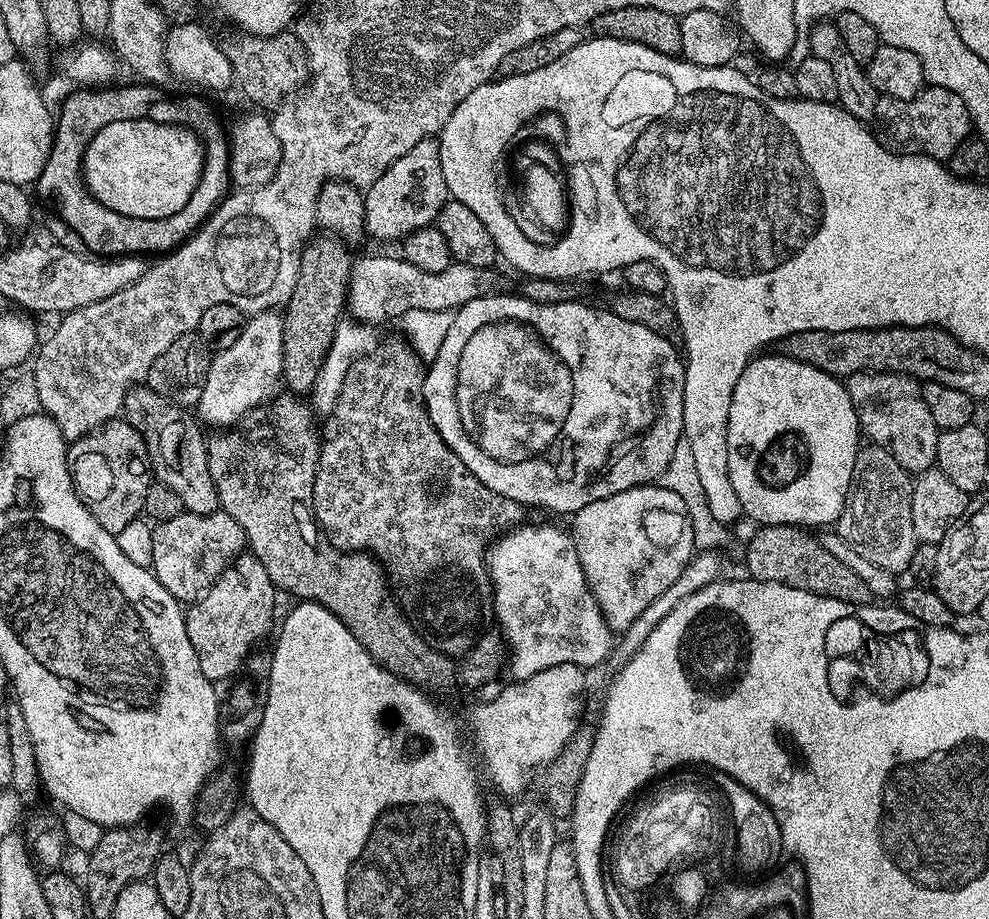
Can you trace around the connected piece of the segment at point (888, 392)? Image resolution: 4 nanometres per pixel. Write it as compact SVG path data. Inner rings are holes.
M859 372L847 377L846 387L850 394L850 402L854 402L861 431L867 439L868 437L871 439L869 440L871 443L877 447L891 447L895 460L910 474L917 476L935 467L940 429L931 417L930 410L927 409L921 381L897 372Z

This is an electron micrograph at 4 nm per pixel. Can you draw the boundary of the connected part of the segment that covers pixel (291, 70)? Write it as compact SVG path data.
M232 30L225 40L219 41L219 45L233 67L238 88L240 86L250 103L268 108L264 110L275 109L283 100L299 92L310 75L308 54L292 30L273 36L252 36L249 32Z

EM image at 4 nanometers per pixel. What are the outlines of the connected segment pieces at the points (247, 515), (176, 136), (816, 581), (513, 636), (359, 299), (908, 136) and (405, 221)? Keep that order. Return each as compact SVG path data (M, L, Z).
M277 394L271 400L255 407L251 412L241 416L237 424L232 425L227 430L217 431L216 436L209 435L208 442L208 461L210 462L210 476L214 478L214 486L218 490L220 498L220 508L226 514L230 514L230 518L234 518L234 522L238 522L238 526L242 526L247 547L250 549L251 555L258 558L258 562L262 562L262 566L266 566L266 574L270 574L270 582L281 593L289 592L292 596L297 596L297 601L314 600L316 603L326 606L328 610L333 612L350 630L350 634L354 634L354 638L358 638L358 642L362 642L362 646L369 652L378 663L390 670L396 676L400 676L408 683L416 685L417 688L423 688L429 693L448 692L455 684L458 684L458 664L453 657L447 652L437 650L432 641L420 631L419 627L410 619L407 612L404 611L399 599L394 595L393 585L390 583L390 577L381 561L367 551L350 552L343 548L337 548L331 539L326 535L323 528L316 523L315 515L312 511L312 491L314 490L314 478L318 470L318 462L320 461L320 446L322 443L321 433L318 431L318 419L311 407L307 403L304 404L299 395L296 394Z
M151 118L128 120L105 128L92 144L87 161L88 180L101 200L111 204L120 216L148 218L152 215L165 216L180 208L200 181L204 172L204 145L191 127L180 124L158 124Z
M765 524L755 529L752 541L748 544L748 572L754 580L778 582L851 604L872 604L874 597L870 587L858 574L843 562L838 562L819 535L811 536L811 531L794 524Z
M528 524L505 531L489 547L486 553L488 578L492 585L492 608L494 620L500 623L508 644L512 647L512 680L525 680L550 666L576 664L579 668L591 670L603 665L614 643L614 633L608 627L606 618L578 562L578 550L571 535L552 524Z
M399 255L364 256L353 259L348 279L347 311L351 319L369 326L381 326L387 320L399 321L410 310L442 310L452 312L463 309L474 298L491 296L497 291L500 276L492 268L475 268L469 264L453 262L438 274L418 270Z
M935 86L925 87L923 92L918 93L909 100L895 100L889 96L880 96L876 102L875 123L880 123L879 135L889 152L899 152L906 156L930 156L933 160L947 161L959 150L965 140L969 139L973 131L972 117L968 115L968 107L954 90L937 88Z
M429 138L418 142L414 150L406 150L364 192L364 227L376 240L403 241L414 230L435 225L436 216L449 200L446 178L442 178L440 145Z

